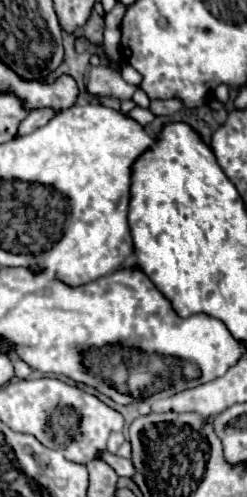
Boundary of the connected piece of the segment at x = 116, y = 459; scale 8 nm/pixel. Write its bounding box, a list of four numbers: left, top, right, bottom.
[102,452,136,478]

